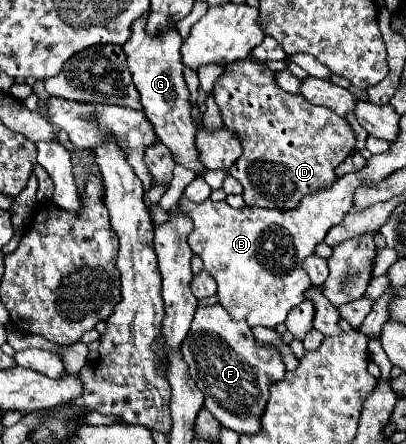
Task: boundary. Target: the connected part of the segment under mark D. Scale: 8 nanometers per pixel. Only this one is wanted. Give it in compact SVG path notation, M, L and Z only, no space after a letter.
M253 59L229 63L213 95L223 123L239 135L243 145L243 155L233 163L229 175L243 185L243 199L249 207L295 209L307 193L333 185L335 167L357 151L357 135L343 117L283 91L265 63Z

